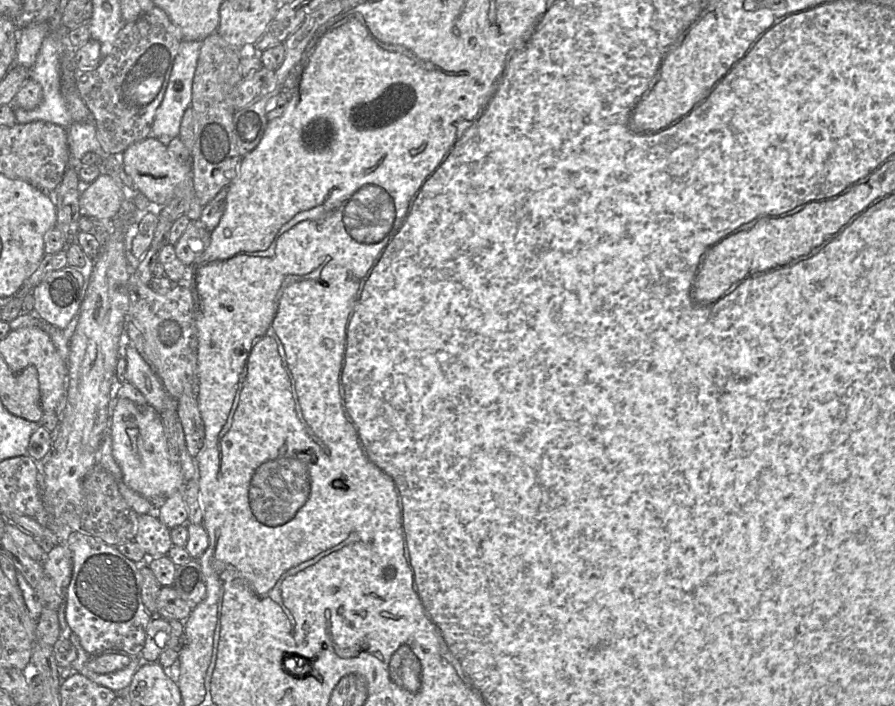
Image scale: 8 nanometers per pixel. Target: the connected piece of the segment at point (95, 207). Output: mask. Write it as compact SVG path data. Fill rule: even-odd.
M100 174L89 185L83 185L79 196L81 215L94 220L112 220L122 209L125 192L117 179L110 174Z

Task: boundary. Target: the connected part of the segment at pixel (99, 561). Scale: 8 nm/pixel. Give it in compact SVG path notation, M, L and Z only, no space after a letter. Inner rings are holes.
M78 527L68 529L59 542L61 541L67 544L72 554L72 577L66 593L65 617L70 629L79 638L81 646L91 656L114 652L140 656L146 629L152 618L141 597L140 564L125 557L116 546L108 545Z

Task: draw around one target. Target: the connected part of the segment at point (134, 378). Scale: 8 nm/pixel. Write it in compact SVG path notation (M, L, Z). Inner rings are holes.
M131 343L126 345L125 352L127 381L144 395L147 404L153 406L161 417L161 411L166 407L166 397L170 395L159 377Z

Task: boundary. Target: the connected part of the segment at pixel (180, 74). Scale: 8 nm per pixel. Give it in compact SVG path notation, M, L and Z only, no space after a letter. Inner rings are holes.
M183 40L174 59L161 104L155 112L150 135L168 143L177 137L185 110L191 105L192 82L202 41Z

